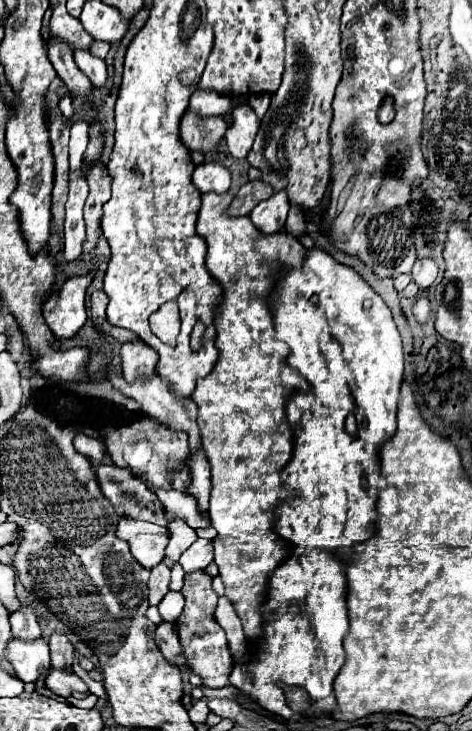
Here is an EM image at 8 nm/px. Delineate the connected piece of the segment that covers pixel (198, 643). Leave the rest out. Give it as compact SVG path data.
M194 571L184 575L184 587L182 595L186 599L184 613L178 617L176 627L180 633L180 643L182 643L182 655L186 657L186 665L204 679L204 687L210 689L220 689L228 685L228 669L232 665L232 657L228 651L226 643L226 633L214 619L214 609L218 595L212 589L212 577L204 571Z

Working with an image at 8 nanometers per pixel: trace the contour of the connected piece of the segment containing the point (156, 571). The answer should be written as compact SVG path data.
M160 563L158 567L154 567L150 571L150 581L148 581L148 591L150 591L148 601L150 601L150 605L158 605L164 599L164 595L170 591L168 585L170 585L170 567Z

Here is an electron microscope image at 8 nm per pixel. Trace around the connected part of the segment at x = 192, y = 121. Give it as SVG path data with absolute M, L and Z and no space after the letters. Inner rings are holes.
M186 111L180 123L180 135L190 151L214 151L218 141L224 137L226 121L224 117L200 117L194 111Z

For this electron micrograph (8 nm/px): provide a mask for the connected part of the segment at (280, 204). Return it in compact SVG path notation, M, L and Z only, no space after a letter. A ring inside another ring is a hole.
M284 191L274 193L270 199L254 207L254 211L250 213L250 219L264 235L272 235L282 231L288 217L288 209L290 209L288 195Z

